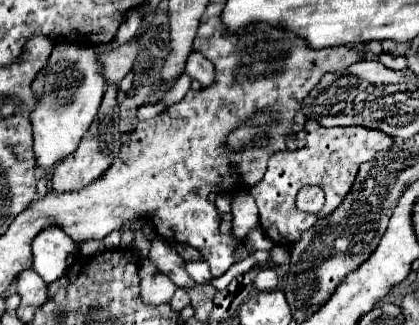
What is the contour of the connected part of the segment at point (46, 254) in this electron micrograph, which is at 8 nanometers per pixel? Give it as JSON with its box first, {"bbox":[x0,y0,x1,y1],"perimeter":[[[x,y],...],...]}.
{"bbox":[32,229,78,285],"perimeter":[[[44,229],[32,243],[36,273],[50,285],[64,277],[78,257],[78,245],[62,229]]]}

